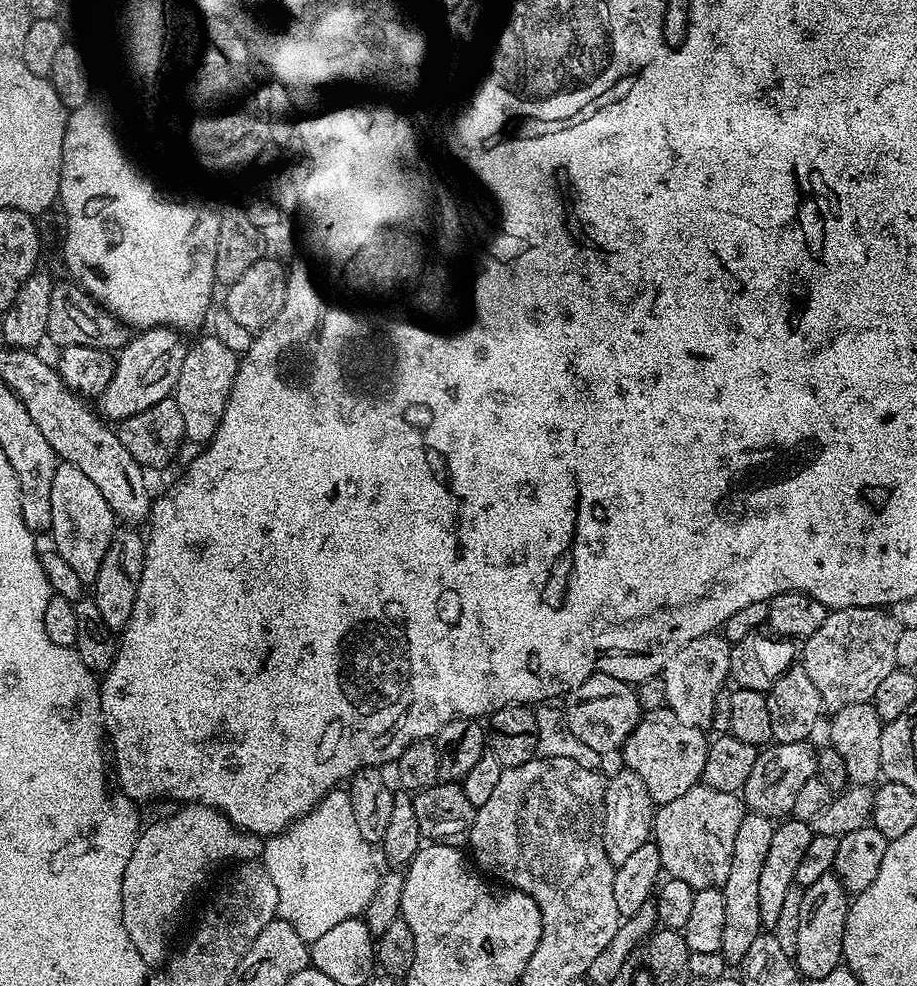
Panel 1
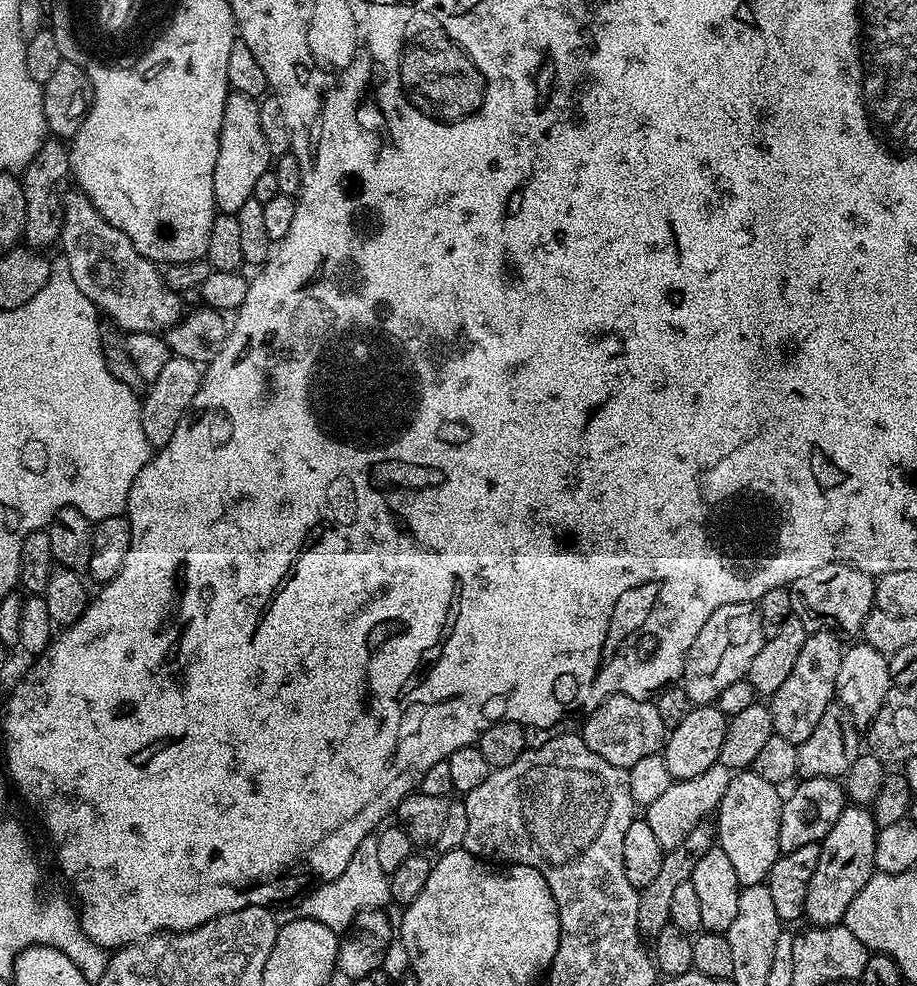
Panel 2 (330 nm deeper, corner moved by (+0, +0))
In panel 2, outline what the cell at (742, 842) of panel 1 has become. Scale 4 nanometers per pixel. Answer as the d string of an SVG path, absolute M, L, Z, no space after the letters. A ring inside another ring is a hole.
M751 770L737 771L730 786L726 786L726 794L722 794L722 802L714 816L716 839L726 858L730 858L734 874L738 874L738 882L743 887L765 883L770 866L782 855L778 826L783 805L781 789L766 782L766 778L758 778Z

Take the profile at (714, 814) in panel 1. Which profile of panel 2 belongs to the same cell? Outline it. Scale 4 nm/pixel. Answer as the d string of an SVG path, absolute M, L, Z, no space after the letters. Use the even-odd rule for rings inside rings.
M719 764L710 766L698 778L686 778L685 780L673 780L672 784L655 802L646 805L646 819L650 831L658 838L658 846L665 850L678 846L694 826L705 823L719 809L722 802L722 794L726 794L726 786L730 786L733 769Z

